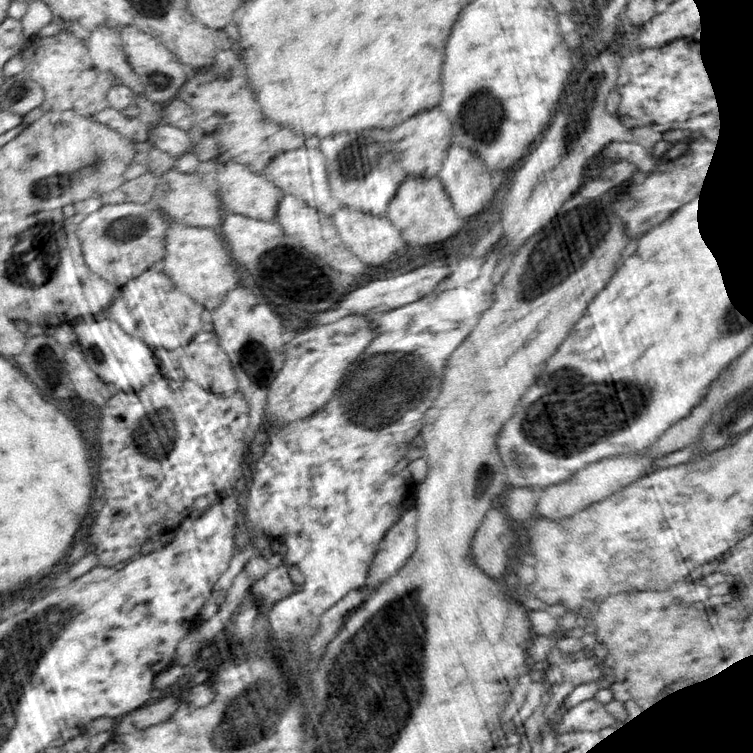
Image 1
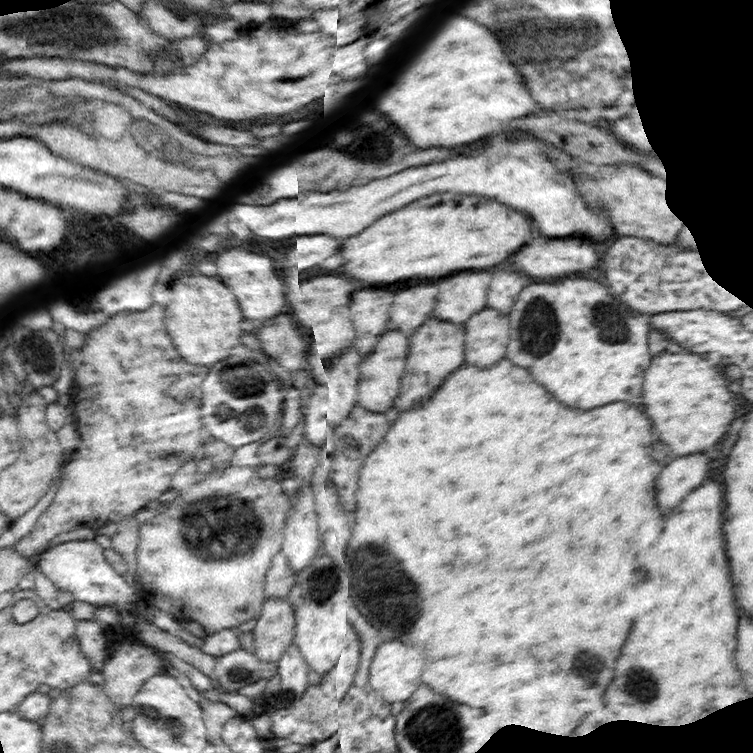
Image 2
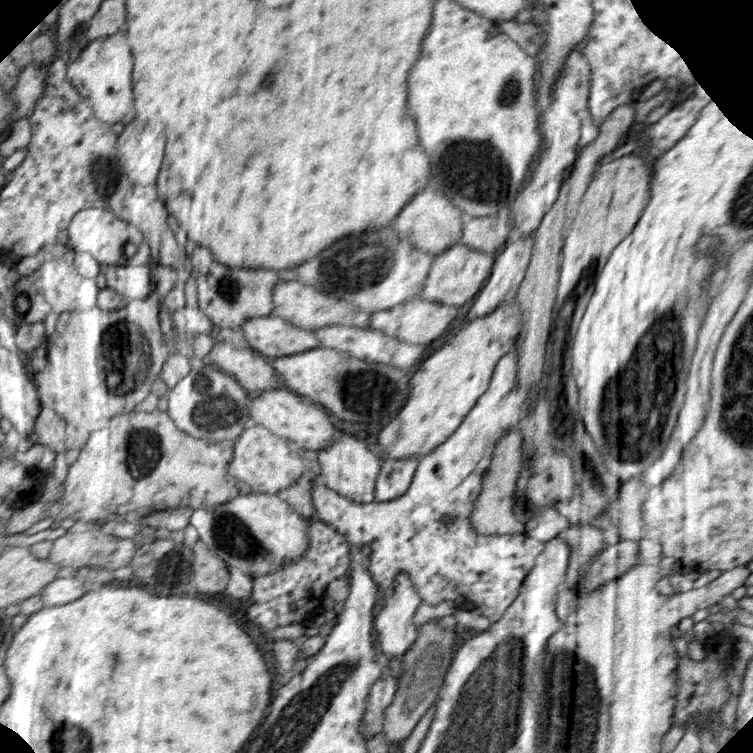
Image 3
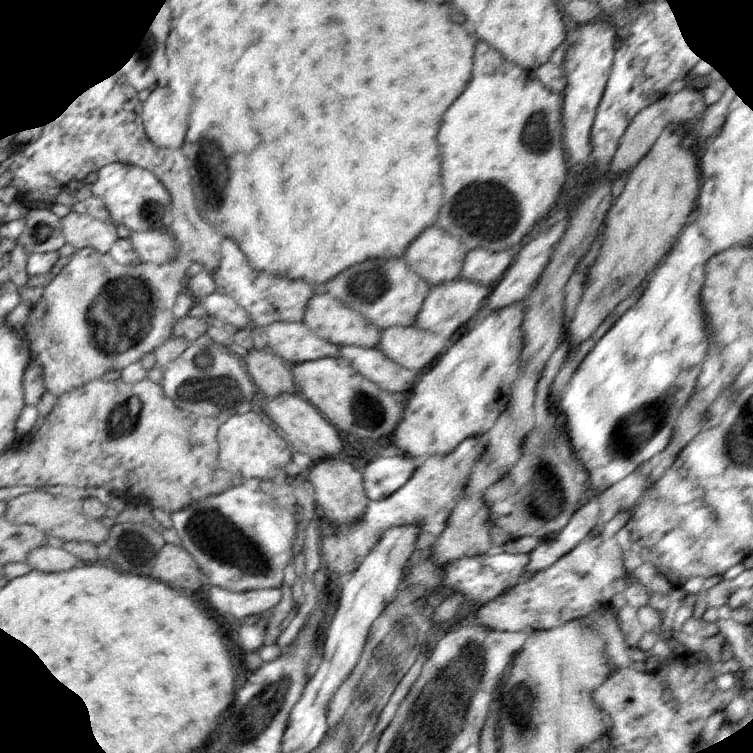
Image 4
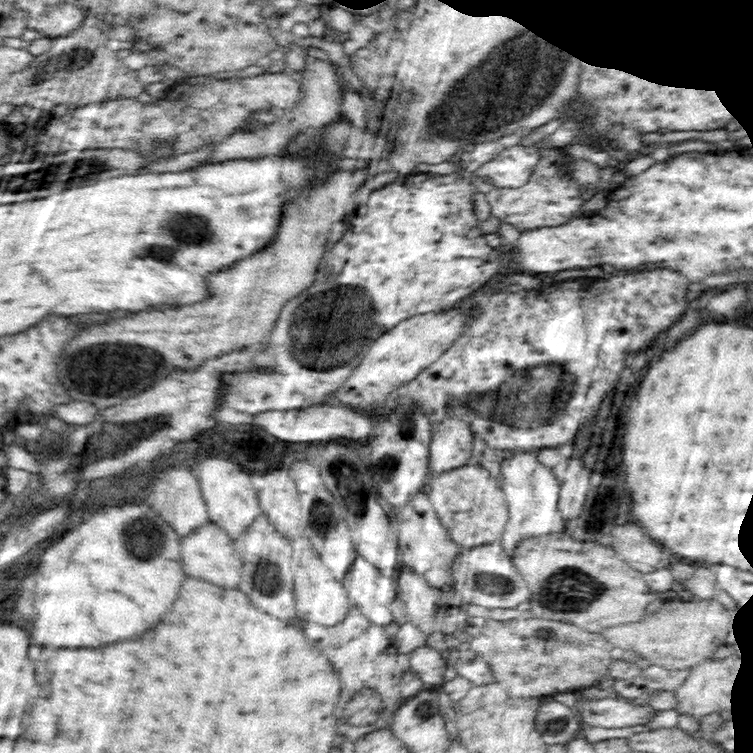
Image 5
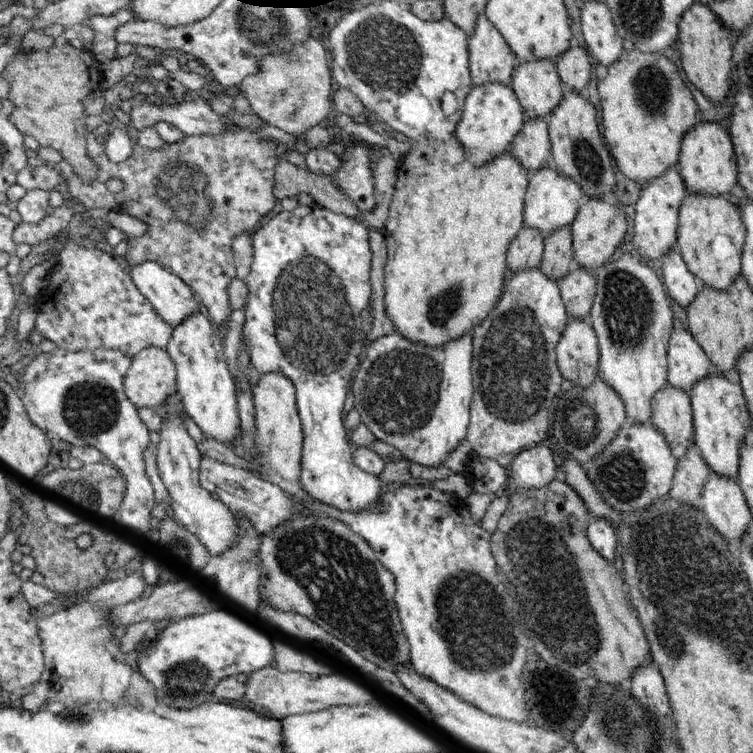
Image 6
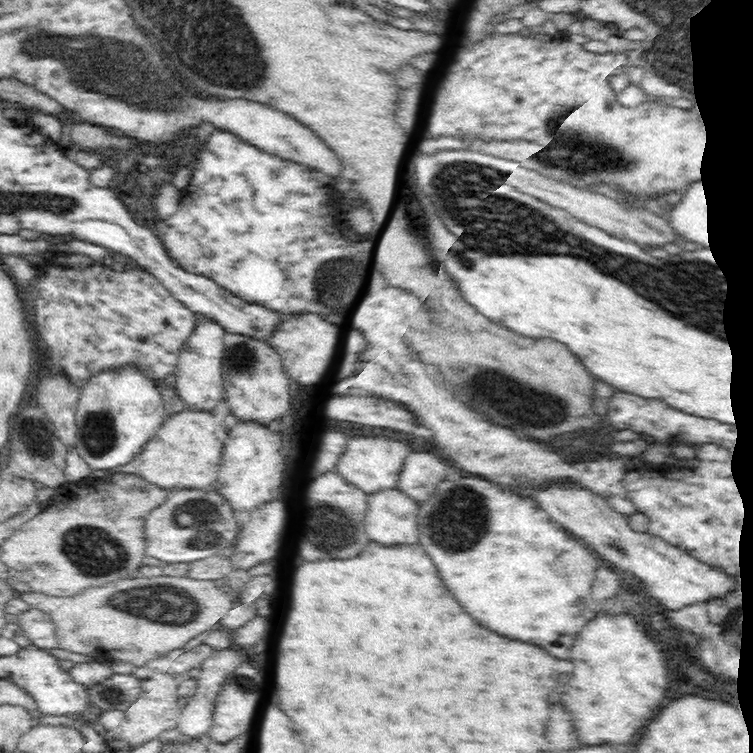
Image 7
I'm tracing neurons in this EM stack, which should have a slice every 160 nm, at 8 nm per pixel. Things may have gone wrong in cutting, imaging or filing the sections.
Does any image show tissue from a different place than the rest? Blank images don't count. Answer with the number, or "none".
6

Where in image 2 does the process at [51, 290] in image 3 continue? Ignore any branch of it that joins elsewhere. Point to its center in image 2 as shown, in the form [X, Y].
[273, 631]

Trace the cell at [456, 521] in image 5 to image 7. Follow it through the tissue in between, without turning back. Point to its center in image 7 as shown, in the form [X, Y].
[182, 457]

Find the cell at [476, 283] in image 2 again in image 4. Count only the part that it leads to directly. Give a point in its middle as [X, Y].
[446, 305]

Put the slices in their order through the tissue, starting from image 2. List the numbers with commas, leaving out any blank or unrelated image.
2, 4, 3, 7, 1, 5

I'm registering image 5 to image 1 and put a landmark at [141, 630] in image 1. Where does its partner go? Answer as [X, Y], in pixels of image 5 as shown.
[648, 210]

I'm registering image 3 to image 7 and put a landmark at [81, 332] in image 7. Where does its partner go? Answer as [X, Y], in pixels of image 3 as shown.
[266, 584]

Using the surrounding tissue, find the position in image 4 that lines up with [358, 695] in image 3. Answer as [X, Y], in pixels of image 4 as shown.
[309, 704]

